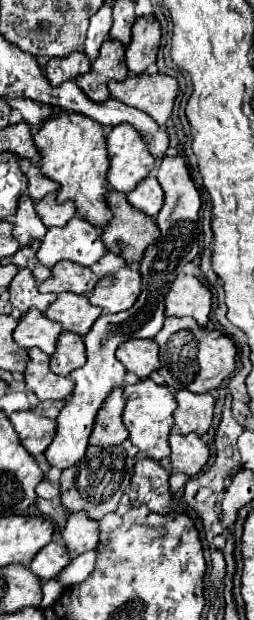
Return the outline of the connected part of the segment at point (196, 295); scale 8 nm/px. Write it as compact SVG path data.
M180 274L166 294L166 316L192 316L206 326L212 310L212 292L196 278Z

